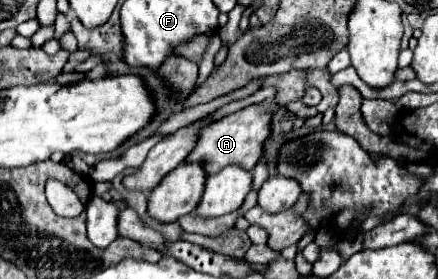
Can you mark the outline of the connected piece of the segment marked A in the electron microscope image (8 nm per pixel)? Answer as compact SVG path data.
M250 105L246 109L240 109L232 115L222 117L220 121L212 121L200 131L200 137L192 149L192 153L184 159L184 163L200 163L206 175L214 175L226 165L238 165L246 171L250 171L262 153L262 143L268 137L268 123L278 113L276 105Z

